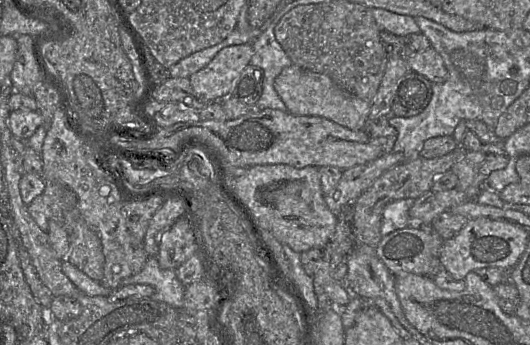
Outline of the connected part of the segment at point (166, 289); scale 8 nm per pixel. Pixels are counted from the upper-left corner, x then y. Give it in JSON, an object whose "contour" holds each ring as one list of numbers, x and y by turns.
{"contour":[[158,255,149,257,143,269,136,275,122,281,122,286,129,284,148,284,154,287,155,293,150,297,175,308,185,308,184,293,186,287,177,278,176,269,162,269,159,265]]}

